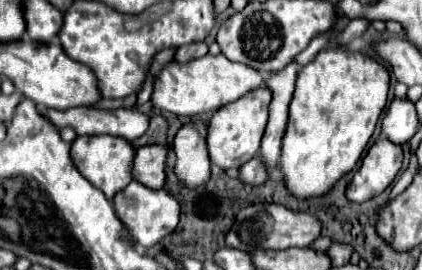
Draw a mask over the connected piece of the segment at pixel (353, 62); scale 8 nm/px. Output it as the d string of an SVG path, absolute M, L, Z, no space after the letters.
M329 46L327 50L319 52L313 62L309 62L299 70L295 82L295 94L289 104L289 122L281 142L281 162L279 162L285 188L293 198L307 202L311 198L323 198L341 180L341 176L345 176L355 168L363 150L367 148L367 142L375 130L379 114L385 108L387 92L389 92L387 70L373 58L361 52L341 50L341 46Z

